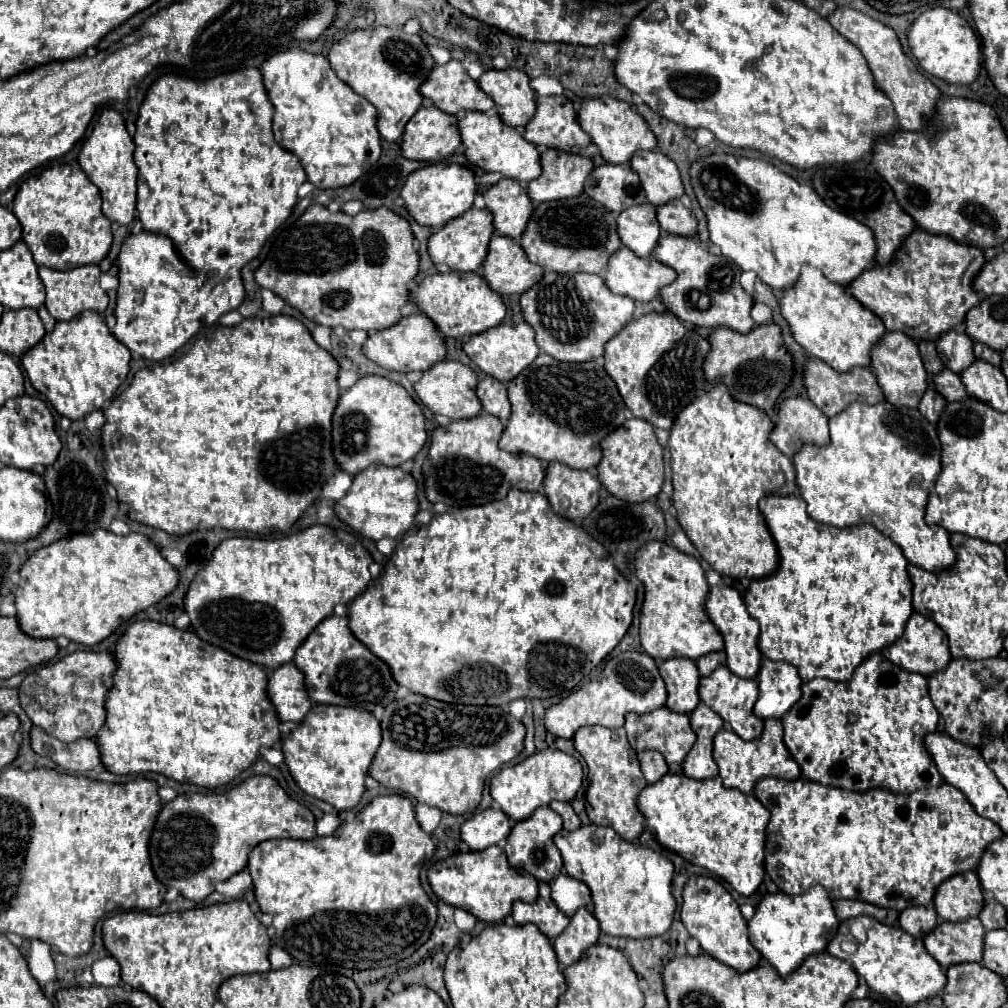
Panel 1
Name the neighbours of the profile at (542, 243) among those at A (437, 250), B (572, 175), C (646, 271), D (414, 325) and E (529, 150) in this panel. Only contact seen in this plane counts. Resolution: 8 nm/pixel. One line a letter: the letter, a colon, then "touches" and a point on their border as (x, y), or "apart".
A: apart
B: touches (558, 199)
C: touches (608, 259)
D: apart
E: apart

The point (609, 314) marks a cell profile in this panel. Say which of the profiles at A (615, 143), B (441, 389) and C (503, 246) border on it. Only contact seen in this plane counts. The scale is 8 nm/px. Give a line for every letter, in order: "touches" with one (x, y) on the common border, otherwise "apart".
A: apart
B: apart
C: touches (534, 284)

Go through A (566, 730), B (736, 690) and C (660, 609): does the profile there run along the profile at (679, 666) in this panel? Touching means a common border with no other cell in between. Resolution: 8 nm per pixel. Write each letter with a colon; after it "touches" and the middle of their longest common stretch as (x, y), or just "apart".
A: touches (664, 683)
B: touches (698, 690)
C: touches (677, 657)

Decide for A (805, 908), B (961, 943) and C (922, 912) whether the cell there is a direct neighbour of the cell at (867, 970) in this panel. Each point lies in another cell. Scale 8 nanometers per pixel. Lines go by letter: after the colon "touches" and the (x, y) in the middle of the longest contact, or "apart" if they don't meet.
A: touches (831, 935)
B: touches (932, 955)
C: touches (908, 932)

